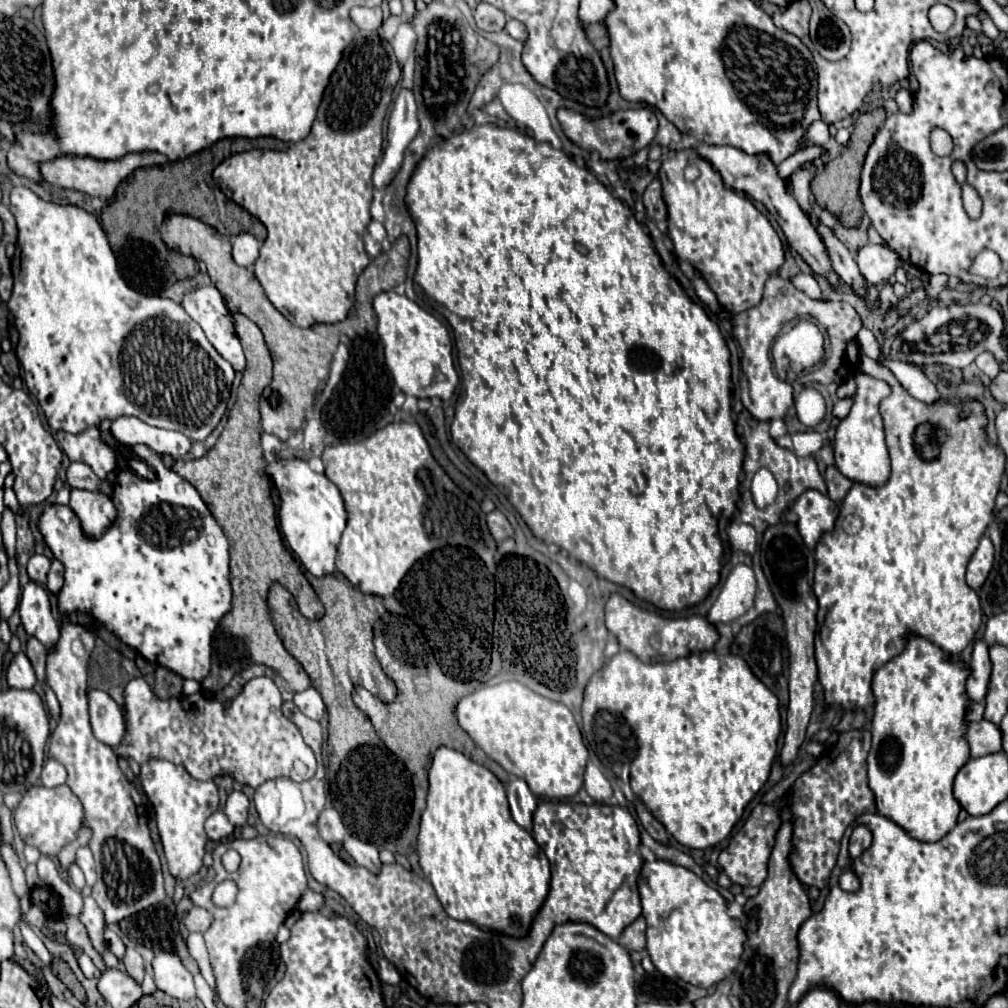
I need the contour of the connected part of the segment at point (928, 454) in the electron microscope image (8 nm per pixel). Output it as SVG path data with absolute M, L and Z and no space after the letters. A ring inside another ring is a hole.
M920 424L914 432L914 448L924 460L934 460L940 454L940 442L936 438L936 426L934 424Z

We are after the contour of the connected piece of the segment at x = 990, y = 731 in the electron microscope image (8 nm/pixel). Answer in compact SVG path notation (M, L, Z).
M988 720L970 722L964 738L970 746L970 758L978 758L978 756L986 756L1002 750L1000 728Z

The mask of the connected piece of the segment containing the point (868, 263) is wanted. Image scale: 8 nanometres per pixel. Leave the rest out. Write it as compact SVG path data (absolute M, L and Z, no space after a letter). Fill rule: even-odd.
M866 244L864 248L860 248L856 262L870 284L886 282L902 266L898 252L884 244Z

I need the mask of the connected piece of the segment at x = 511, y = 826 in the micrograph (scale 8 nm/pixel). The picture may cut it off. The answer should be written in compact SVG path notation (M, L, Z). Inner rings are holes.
M452 748L436 750L430 764L428 806L422 814L416 850L422 872L434 886L448 916L472 922L486 932L496 930L512 938L528 936L532 920L550 890L550 864L532 834L512 820L504 786L488 768L472 762Z

